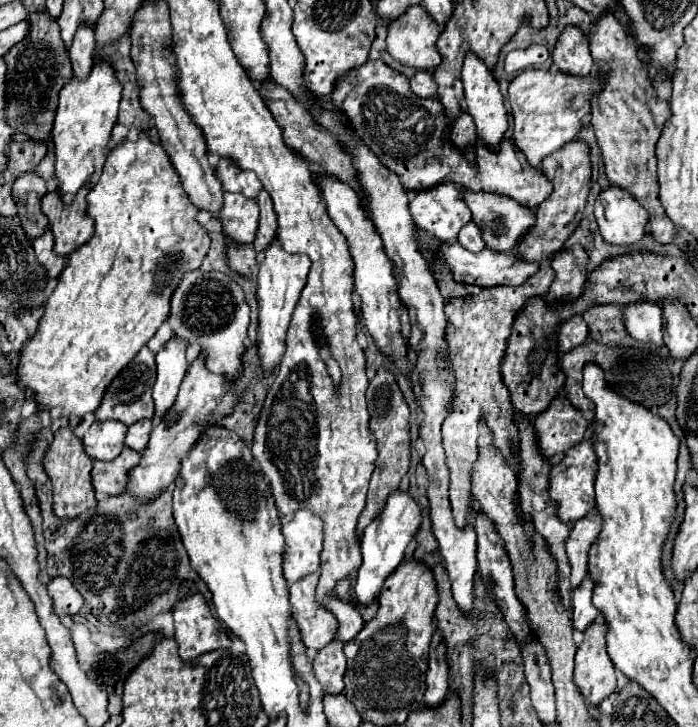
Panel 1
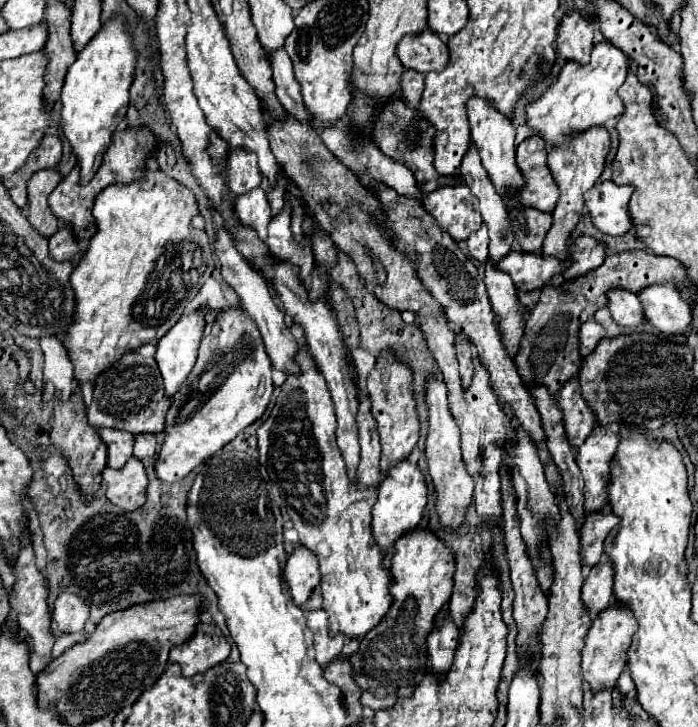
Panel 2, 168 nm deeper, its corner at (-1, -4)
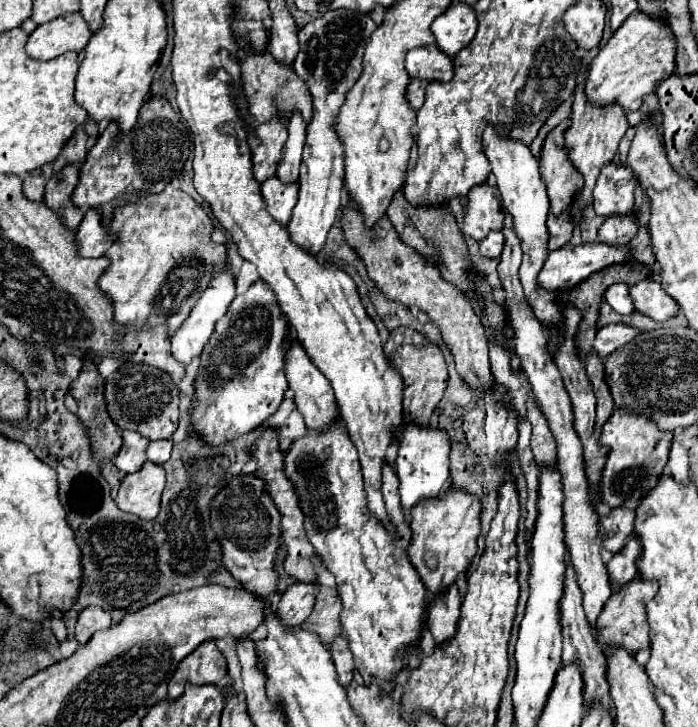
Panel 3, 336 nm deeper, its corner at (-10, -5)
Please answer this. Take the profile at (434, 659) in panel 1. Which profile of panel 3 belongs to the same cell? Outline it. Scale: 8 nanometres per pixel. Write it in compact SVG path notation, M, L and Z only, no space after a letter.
M457 584L447 588L443 594L435 596L429 606L429 632L433 634L437 644L453 638L457 632L457 622L461 616L461 598Z

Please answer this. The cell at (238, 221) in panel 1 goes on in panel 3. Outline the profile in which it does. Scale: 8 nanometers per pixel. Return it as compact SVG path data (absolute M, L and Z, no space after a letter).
M275 176L265 180L261 184L261 194L267 206L267 212L273 216L273 220L281 226L287 226L291 218L291 210L297 200L297 184L283 184Z

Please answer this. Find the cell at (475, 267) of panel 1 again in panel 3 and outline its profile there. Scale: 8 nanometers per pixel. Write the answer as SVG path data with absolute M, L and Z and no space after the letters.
M565 244L563 248L559 250L553 250L547 254L547 260L545 260L545 266L541 268L539 272L539 286L549 290L549 292L555 292L555 290L571 290L573 286L577 286L581 280L589 278L591 274L603 270L605 266L613 264L613 262L623 262L627 260L627 248L615 248L615 246L607 246L607 244L579 244L579 246L571 246L571 244Z

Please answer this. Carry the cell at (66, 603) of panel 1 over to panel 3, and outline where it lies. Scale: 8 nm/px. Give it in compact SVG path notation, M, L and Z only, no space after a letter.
M87 606L77 616L75 638L79 640L79 644L85 644L93 636L93 632L105 630L109 626L113 626L113 622L105 610L101 610L99 606Z

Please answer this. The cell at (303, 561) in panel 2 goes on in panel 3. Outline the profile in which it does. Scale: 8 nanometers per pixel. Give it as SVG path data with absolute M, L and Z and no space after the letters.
M295 582L291 584L277 604L279 616L283 616L283 624L303 624L303 620L313 612L317 582Z

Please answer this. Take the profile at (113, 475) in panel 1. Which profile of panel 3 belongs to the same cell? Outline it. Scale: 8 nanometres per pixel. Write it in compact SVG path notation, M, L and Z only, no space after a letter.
M147 460L141 470L127 474L121 480L121 488L115 502L123 512L131 512L141 520L153 520L159 514L163 488L165 488L163 466Z

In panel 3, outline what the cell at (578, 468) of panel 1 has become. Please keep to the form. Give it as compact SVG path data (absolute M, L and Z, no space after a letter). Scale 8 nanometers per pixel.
M615 410L613 416L605 422L599 436L599 442L603 446L609 446L609 456L599 478L601 502L609 508L635 506L639 502L639 496L643 496L643 492L649 492L649 488L655 486L655 478L663 472L671 438L673 432L659 432L659 428L643 420L643 416Z

